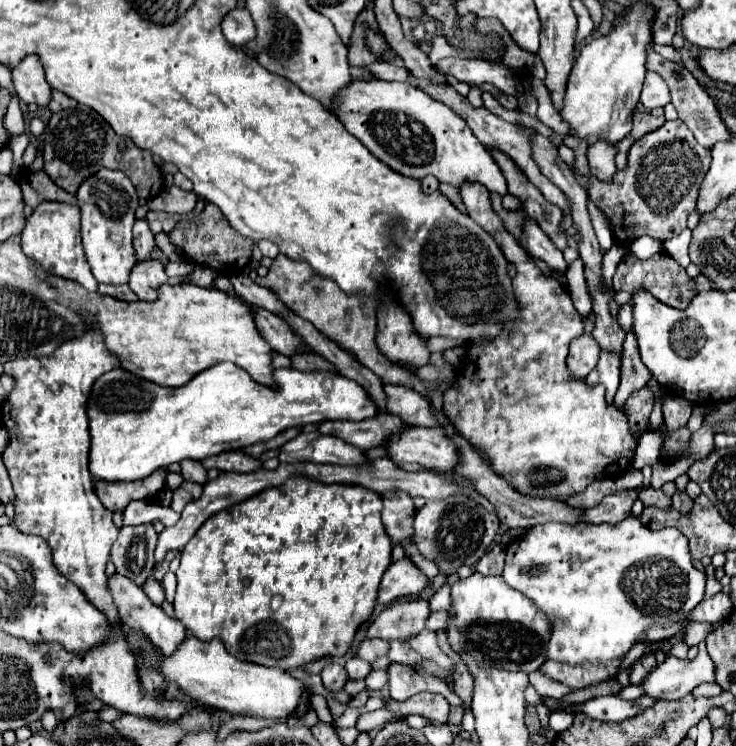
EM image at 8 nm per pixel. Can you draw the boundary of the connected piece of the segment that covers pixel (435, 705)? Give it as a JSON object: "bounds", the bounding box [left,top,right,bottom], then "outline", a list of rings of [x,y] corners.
{"bounds":[388,692,450,724],"outline":[[[420,692],[404,702],[388,700],[388,708],[402,712],[406,716],[418,714],[418,716],[424,716],[424,718],[436,722],[436,724],[446,724],[448,712],[450,712],[450,704],[446,702],[446,698],[442,694],[432,694],[432,692]]]}

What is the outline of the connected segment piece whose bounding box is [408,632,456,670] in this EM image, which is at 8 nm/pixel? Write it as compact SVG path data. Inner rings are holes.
M422 632L420 636L412 638L412 642L408 642L420 656L436 662L440 668L444 670L454 670L456 664L450 656L446 656L440 648L438 648L438 642L436 642L436 632Z

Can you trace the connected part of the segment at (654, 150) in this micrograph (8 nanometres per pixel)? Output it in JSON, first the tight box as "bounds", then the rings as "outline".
{"bounds":[564,120,710,244],"outline":[[[670,120],[656,132],[636,140],[630,148],[626,168],[618,170],[610,182],[590,174],[586,162],[588,142],[568,134],[564,144],[574,150],[574,170],[586,176],[588,198],[604,212],[616,242],[628,244],[640,236],[652,236],[658,242],[666,242],[686,228],[686,218],[696,206],[698,186],[710,166],[710,150],[696,142],[684,122]]]}

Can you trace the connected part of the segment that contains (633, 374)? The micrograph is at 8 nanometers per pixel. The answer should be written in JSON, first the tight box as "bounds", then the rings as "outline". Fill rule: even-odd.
{"bounds":[614,330,650,406],"outline":[[[628,330],[626,340],[622,344],[622,378],[614,402],[618,402],[618,406],[624,406],[628,394],[632,394],[632,390],[640,390],[640,386],[646,386],[650,378],[650,370],[640,360],[636,336],[632,330]]]}

